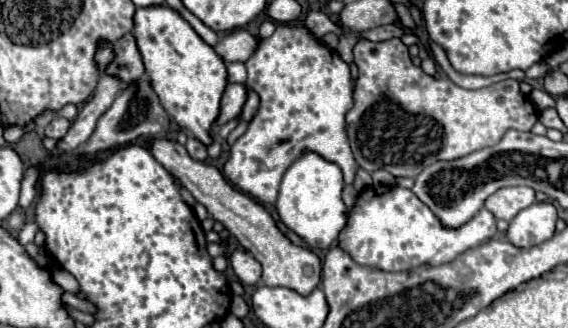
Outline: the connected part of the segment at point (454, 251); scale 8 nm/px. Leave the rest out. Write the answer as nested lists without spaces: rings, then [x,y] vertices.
[[[399,185],[369,187],[359,193],[355,205],[347,213],[347,225],[339,233],[339,247],[359,265],[379,271],[407,271],[419,265],[451,263],[461,253],[493,239],[497,235],[495,217],[481,209],[473,219],[457,229],[443,227],[439,217],[411,191]]]

